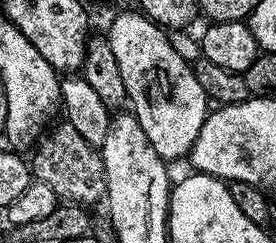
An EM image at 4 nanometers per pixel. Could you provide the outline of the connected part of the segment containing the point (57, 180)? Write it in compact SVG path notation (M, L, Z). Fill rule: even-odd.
M61 123L54 129L41 136L31 154L30 164L35 180L46 183L46 187L51 187L64 203L92 207L95 201L103 202L108 191L108 180L99 148L86 143L86 139L82 139L82 135L78 135L70 124Z

